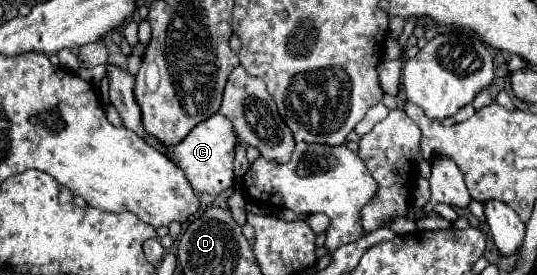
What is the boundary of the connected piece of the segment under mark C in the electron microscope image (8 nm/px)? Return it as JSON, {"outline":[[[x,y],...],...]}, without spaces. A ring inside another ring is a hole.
{"outline":[[[220,113],[198,123],[178,145],[172,147],[172,153],[178,161],[178,167],[186,173],[192,189],[198,193],[220,195],[222,191],[232,187],[234,181],[234,147],[238,145],[238,137],[232,129],[232,123]]]}

